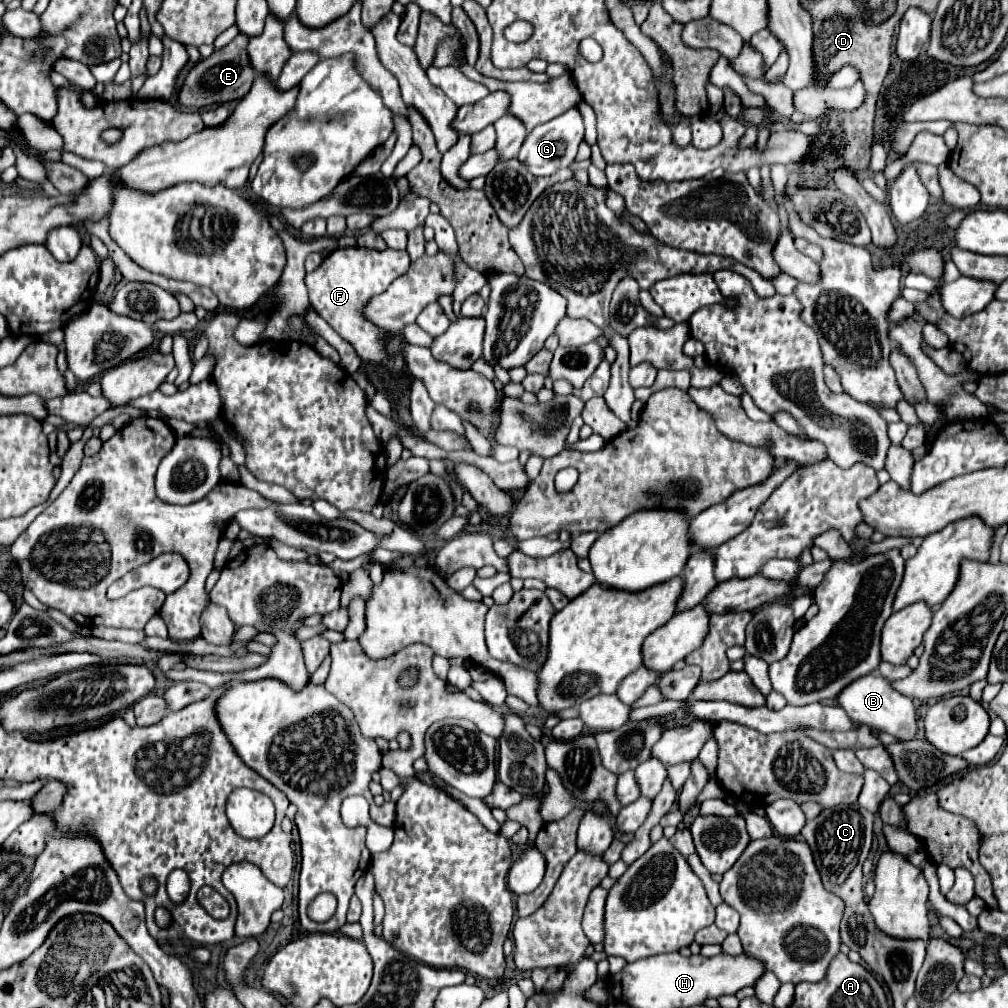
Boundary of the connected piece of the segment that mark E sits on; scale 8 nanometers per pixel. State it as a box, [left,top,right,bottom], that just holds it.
[179,34,255,110]

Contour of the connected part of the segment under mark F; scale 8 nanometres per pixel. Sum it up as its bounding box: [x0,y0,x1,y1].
[305,248,409,370]

